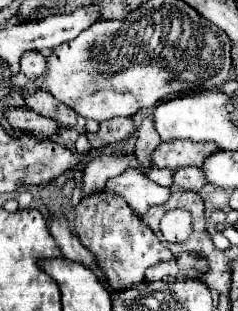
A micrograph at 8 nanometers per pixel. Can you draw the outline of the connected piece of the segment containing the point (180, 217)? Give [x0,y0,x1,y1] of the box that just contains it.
[161,208,191,242]

